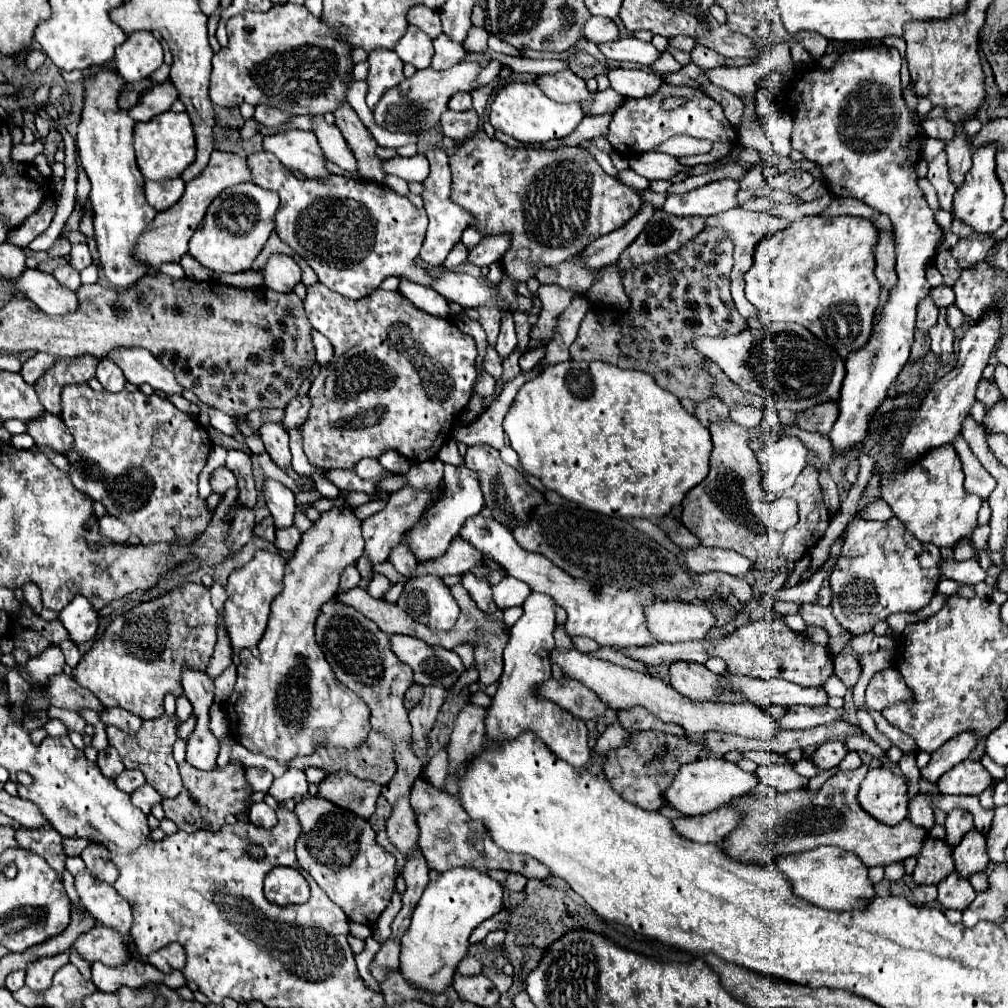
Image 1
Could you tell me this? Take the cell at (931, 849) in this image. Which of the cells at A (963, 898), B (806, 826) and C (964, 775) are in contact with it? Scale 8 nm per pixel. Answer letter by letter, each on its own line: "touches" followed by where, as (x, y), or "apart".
A: touches (945, 877)
B: touches (921, 846)
C: apart

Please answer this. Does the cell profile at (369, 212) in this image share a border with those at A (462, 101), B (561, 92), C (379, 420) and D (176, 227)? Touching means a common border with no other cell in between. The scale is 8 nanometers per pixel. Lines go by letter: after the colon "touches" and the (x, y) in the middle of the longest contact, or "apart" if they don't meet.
A: apart
B: apart
C: touches (344, 295)
D: touches (248, 168)

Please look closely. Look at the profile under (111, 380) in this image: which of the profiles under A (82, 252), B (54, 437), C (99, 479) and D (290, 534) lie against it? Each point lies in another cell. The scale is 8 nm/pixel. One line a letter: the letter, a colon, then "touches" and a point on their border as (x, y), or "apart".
A: apart
B: apart
C: touches (114, 392)
D: apart

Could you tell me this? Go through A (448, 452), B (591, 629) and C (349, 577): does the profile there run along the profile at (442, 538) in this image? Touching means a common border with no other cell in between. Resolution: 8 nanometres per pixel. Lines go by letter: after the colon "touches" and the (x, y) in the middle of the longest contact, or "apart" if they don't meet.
A: touches (454, 465)
B: touches (465, 520)
C: apart

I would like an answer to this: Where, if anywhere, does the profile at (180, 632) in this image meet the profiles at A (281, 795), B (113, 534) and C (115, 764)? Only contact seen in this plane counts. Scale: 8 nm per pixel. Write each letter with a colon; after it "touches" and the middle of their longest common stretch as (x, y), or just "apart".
A: apart
B: apart
C: apart

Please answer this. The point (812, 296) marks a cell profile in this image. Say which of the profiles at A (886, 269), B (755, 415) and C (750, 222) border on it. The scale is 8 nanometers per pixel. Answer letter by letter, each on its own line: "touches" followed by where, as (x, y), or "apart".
A: touches (874, 259)
B: apart
C: touches (750, 267)

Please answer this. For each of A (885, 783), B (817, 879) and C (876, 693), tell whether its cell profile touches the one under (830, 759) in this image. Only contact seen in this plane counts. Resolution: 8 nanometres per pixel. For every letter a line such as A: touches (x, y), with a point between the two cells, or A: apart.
A: apart
B: apart
C: apart

